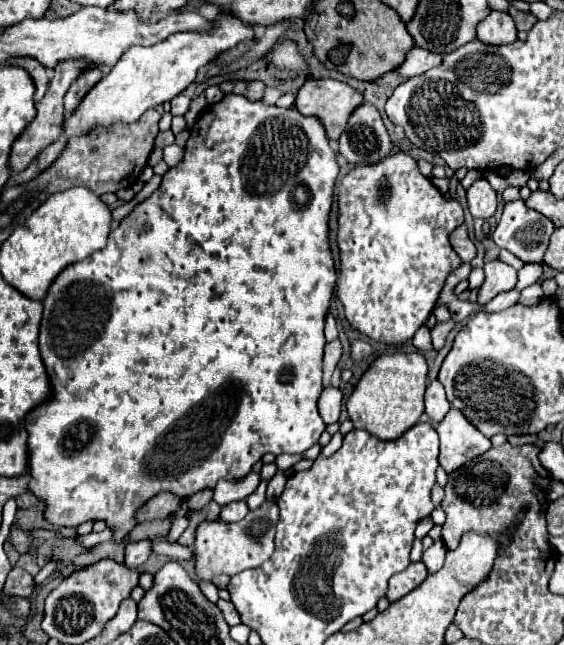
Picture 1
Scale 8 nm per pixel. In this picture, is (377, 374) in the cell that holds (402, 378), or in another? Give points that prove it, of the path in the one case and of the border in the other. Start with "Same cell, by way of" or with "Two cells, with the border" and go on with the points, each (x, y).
Same cell, by way of (389, 376)

